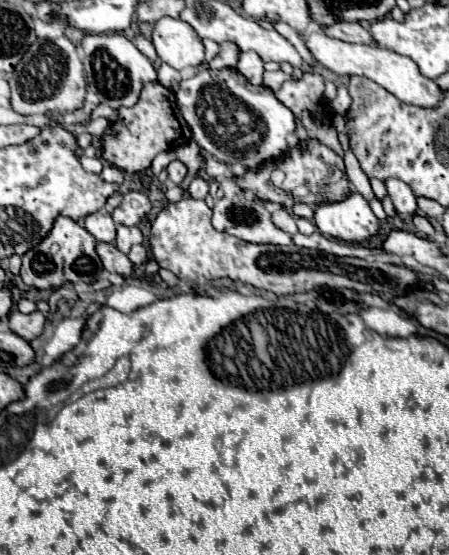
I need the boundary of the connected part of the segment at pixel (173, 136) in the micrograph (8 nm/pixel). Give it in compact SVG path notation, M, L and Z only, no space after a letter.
M148 83L142 89L142 95L134 107L118 109L118 121L112 125L112 133L102 137L102 157L126 173L146 171L152 159L158 153L176 147L176 141L182 135L182 125L178 121L178 113L172 101L174 93L170 89L166 89L160 83Z

